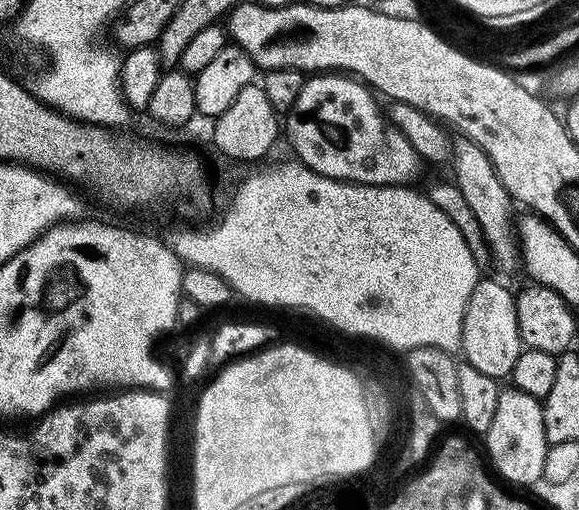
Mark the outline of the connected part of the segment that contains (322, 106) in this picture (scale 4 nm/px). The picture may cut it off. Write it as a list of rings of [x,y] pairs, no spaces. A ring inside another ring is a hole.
[[[341,72],[306,77],[303,92],[299,92],[284,119],[284,141],[289,141],[302,166],[337,182],[409,186],[421,174],[421,157],[411,148],[407,136],[389,123],[386,111],[377,107],[376,100],[374,91],[364,82]]]

